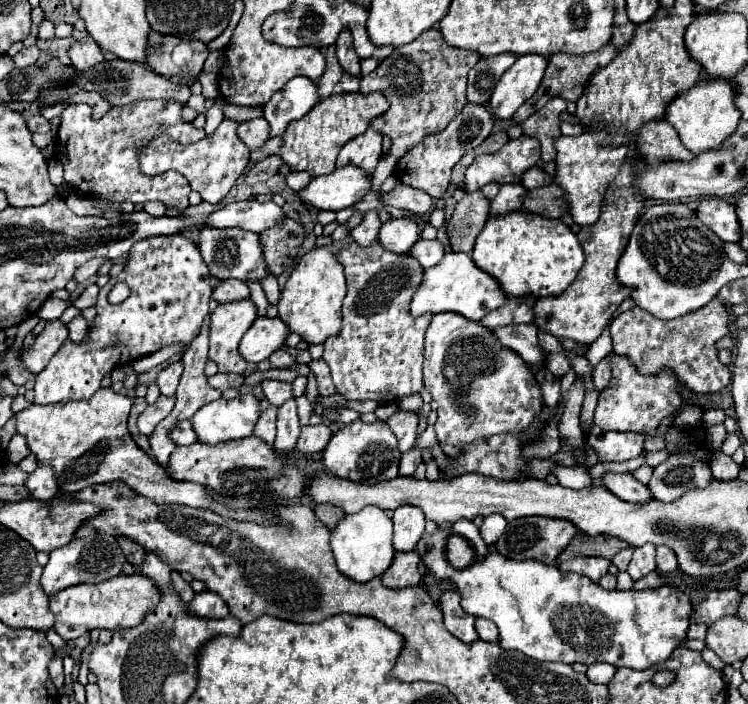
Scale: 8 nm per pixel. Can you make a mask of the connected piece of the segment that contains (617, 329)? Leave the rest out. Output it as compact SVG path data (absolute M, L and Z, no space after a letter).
M714 298L708 306L674 320L660 320L634 306L632 310L616 316L608 330L612 334L614 352L628 356L640 374L656 374L660 368L672 368L690 390L706 394L720 392L730 384L732 372L718 360L718 350L714 348L714 344L728 334L730 324L732 318L728 308L718 298Z

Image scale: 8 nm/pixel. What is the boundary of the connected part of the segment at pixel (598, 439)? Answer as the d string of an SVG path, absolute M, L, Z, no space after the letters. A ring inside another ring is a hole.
M592 426L588 430L586 442L600 454L602 460L608 460L608 462L624 462L644 452L642 434L606 432L606 430L600 430L598 426Z

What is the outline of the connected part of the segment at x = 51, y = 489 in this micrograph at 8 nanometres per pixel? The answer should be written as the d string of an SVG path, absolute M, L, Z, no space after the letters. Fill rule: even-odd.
M38 464L36 470L28 476L26 484L28 492L36 498L36 500L50 500L56 492L58 492L58 486L56 486L56 476L54 476L54 470L52 466L44 466L44 464Z

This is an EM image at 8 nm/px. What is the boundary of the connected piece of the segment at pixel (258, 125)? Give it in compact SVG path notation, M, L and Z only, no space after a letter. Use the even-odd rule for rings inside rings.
M256 118L256 120L242 122L240 124L240 138L244 140L244 144L250 150L258 150L270 138L270 124L264 118Z

